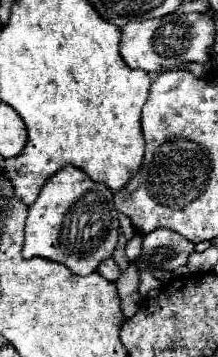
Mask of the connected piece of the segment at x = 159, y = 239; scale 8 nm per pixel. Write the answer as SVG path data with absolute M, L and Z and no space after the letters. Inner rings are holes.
M156 228L144 236L142 256L134 262L140 270L140 294L142 298L154 296L160 290L160 282L152 276L154 270L170 270L184 266L194 252L194 244L170 228Z

